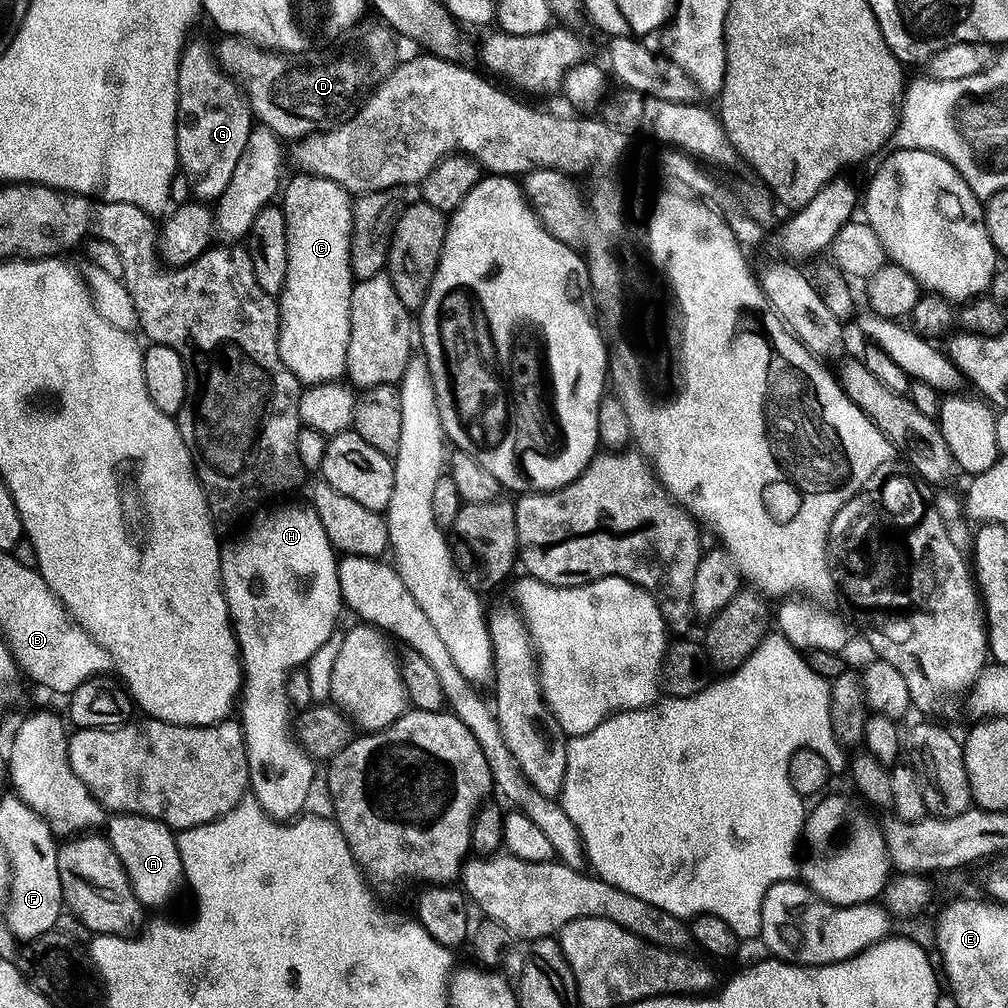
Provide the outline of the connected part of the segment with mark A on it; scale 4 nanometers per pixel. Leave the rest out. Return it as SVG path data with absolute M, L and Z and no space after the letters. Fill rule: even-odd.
M112 814L107 818L108 841L114 846L141 905L151 909L166 903L179 890L180 884L182 888L185 883L173 829L167 828L161 820L152 820L148 816Z

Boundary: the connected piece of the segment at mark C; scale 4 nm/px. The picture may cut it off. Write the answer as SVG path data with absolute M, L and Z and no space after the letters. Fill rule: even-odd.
M296 174L292 181L285 183L282 188L282 207L286 218L286 250L288 251L288 261L286 262L286 282L284 289L280 291L278 303L280 306L280 333L278 334L278 350L282 354L282 362L286 362L288 369L300 379L301 385L310 384L331 384L339 381L345 375L346 366L346 346L350 342L350 294L354 277L352 275L352 263L350 254L352 253L352 206L353 197L341 184L335 184L332 180L327 180L321 176L311 174Z

